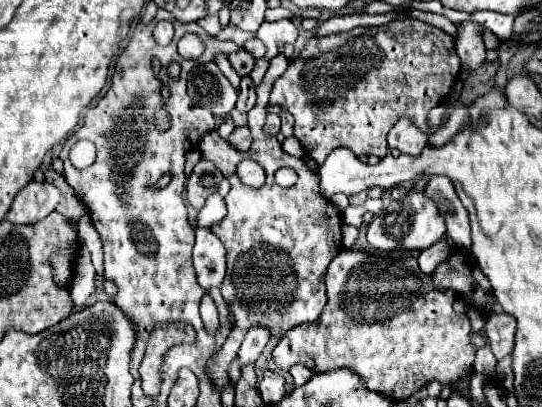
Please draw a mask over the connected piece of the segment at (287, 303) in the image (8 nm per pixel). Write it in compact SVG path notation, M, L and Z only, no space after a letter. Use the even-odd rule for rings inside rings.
M278 54L264 76L264 80L256 86L256 106L248 112L248 128L252 132L252 148L248 152L238 152L216 132L208 132L202 136L198 148L206 160L212 160L214 166L230 180L232 190L226 200L226 218L214 224L210 230L222 240L226 248L226 276L220 286L222 296L228 300L230 312L236 316L236 326L226 338L224 346L210 358L208 372L216 380L214 384L222 390L222 384L228 382L228 366L238 354L242 338L248 328L266 324L272 330L272 336L284 336L290 328L318 320L324 304L326 304L326 286L324 276L332 258L342 250L342 220L334 204L322 198L318 190L316 174L312 174L302 158L286 156L280 148L280 142L274 136L262 132L266 120L266 106L270 98L270 88L274 80L284 74L288 68L288 60L284 54ZM242 160L254 160L262 164L268 172L264 186L250 188L244 186L236 174L236 166ZM282 166L294 168L298 174L298 182L292 188L282 188L274 182L274 172Z

